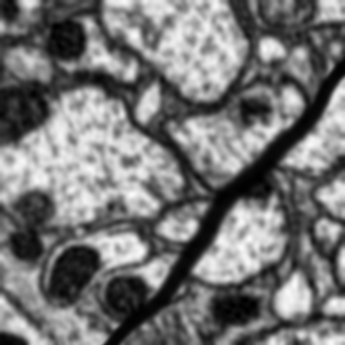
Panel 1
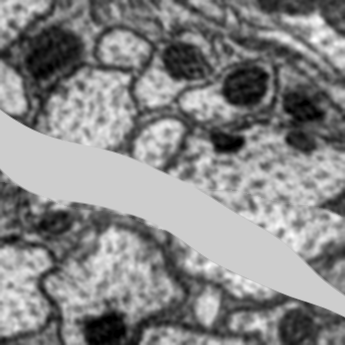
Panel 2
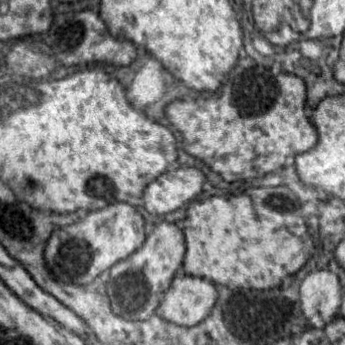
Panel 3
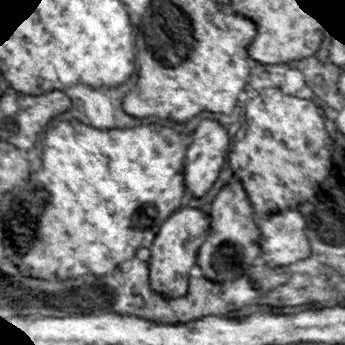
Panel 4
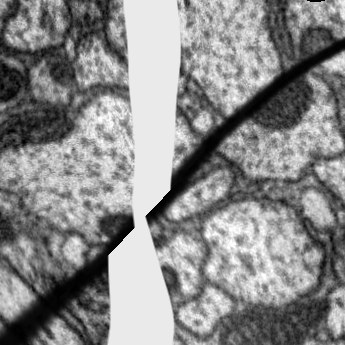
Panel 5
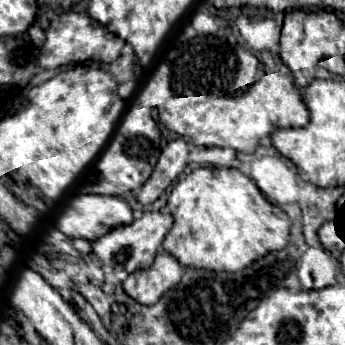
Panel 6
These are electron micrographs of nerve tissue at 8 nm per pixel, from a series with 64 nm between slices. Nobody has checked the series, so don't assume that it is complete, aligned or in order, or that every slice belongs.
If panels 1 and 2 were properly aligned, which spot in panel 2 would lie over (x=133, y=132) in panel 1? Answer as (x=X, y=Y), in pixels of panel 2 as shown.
(x=219, y=273)

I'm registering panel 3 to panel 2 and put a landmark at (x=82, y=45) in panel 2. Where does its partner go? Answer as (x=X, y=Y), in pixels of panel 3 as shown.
(x=228, y=312)

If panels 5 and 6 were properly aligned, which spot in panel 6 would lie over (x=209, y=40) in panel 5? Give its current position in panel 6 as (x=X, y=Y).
(x=152, y=6)

